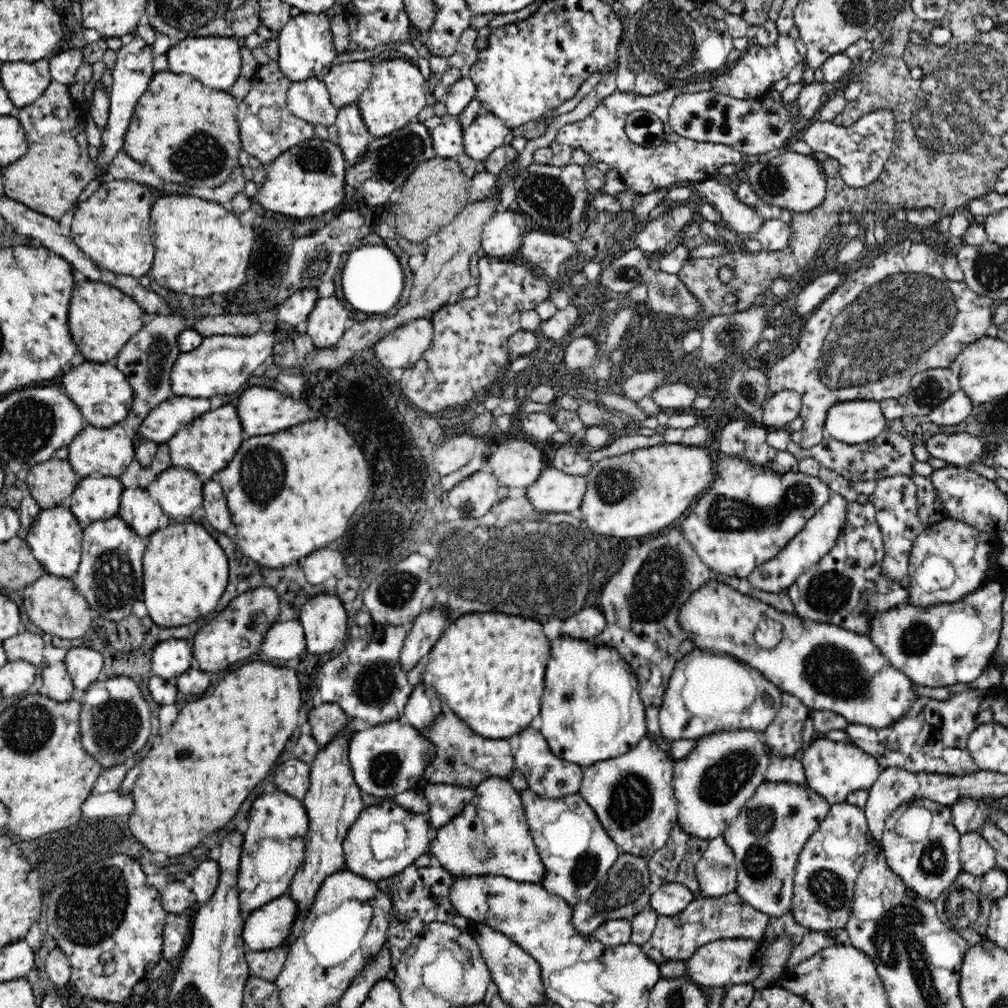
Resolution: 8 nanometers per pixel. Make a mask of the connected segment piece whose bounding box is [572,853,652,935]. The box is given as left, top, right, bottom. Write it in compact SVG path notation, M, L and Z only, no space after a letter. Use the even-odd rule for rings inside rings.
M628 853L618 854L616 862L610 866L610 870L606 872L606 876L590 895L590 898L574 908L572 920L574 927L578 933L593 935L594 930L604 922L617 919L630 920L648 908L652 893L649 884L648 858Z

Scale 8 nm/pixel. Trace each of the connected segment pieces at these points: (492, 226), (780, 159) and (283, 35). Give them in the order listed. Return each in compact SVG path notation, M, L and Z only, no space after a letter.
M498 212L484 225L480 246L486 256L510 259L518 252L526 235L526 218L522 212Z
M788 150L765 162L751 163L746 168L746 176L758 198L766 198L770 204L794 210L796 213L810 212L818 208L826 196L826 175L813 155L798 154Z
M300 13L298 16L292 16L290 21L278 33L279 59L277 62L281 71L291 82L299 82L299 80L308 80L308 78L320 76L322 70L328 64L332 64L337 56L332 36L330 16L326 13Z

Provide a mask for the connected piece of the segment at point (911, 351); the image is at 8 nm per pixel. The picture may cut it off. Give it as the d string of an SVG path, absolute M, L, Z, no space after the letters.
M900 242L898 246L914 248L890 248L876 252L874 258L866 260L866 266L856 266L856 270L844 276L840 286L834 288L834 292L826 296L806 319L796 339L796 348L766 370L772 394L796 391L801 396L800 418L804 420L804 428L800 432L790 431L792 441L800 447L823 443L824 420L830 406L844 401L880 401L906 395L912 376L932 368L948 369L966 345L982 338L992 324L994 299L976 294L965 281L949 280L940 269L944 251L938 252L934 246L924 242Z

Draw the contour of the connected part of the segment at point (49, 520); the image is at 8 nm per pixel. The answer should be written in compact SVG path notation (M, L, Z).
M67 503L50 510L41 510L27 530L25 539L34 558L43 566L45 573L70 580L76 576L81 562L83 530L78 524L78 519L74 517L74 513L67 507Z

